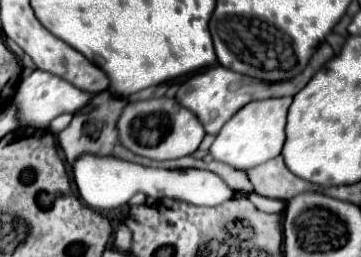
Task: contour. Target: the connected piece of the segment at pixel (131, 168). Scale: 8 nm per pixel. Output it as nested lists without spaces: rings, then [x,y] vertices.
[[[83,153],[77,157],[75,171],[75,183],[79,189],[81,199],[91,209],[115,209],[125,203],[137,193],[145,193],[153,199],[179,199],[193,205],[221,205],[235,197],[235,191],[213,171],[205,169],[159,169],[159,167],[145,167],[139,163],[131,163],[119,157],[111,155],[93,155]]]

